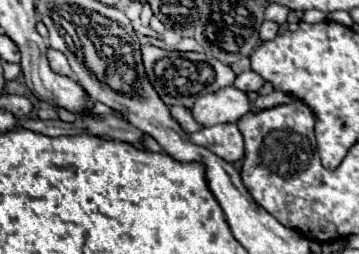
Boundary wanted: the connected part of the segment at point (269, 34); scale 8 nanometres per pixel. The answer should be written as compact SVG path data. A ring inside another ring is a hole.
M263 22L259 28L259 38L263 42L267 42L267 40L273 40L277 36L277 32L279 32L279 26L275 22Z

